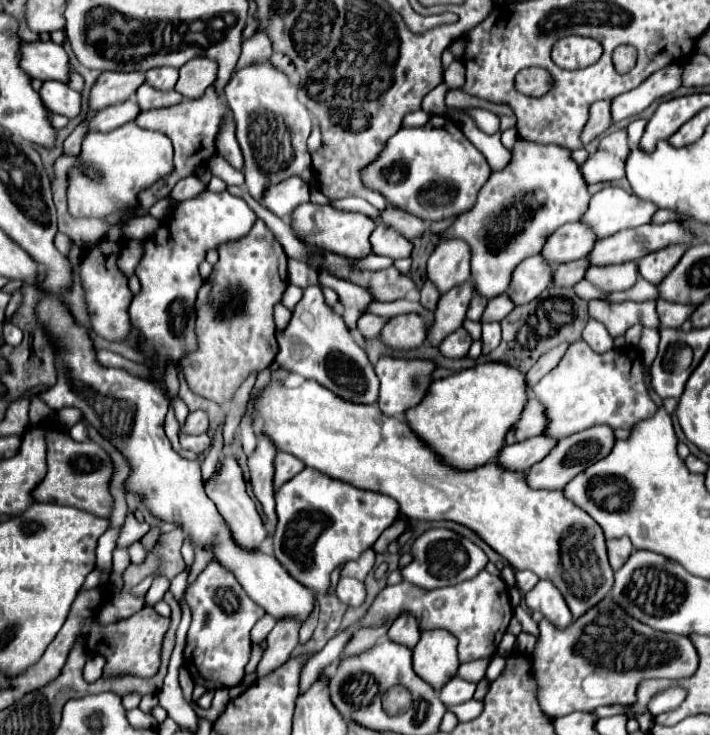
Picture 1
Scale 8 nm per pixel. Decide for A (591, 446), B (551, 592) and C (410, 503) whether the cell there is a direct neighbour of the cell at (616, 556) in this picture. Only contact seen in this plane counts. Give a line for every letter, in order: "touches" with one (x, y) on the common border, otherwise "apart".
A: apart
B: apart
C: touches (607, 556)

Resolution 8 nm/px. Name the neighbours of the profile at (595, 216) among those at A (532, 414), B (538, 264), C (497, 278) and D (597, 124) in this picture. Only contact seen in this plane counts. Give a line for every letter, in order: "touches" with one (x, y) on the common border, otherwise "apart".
A: apart
B: apart
C: touches (587, 208)
D: apart

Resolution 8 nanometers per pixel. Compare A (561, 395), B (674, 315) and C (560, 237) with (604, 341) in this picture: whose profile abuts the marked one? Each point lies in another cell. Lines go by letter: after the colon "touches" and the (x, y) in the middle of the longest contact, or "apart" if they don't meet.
A: touches (593, 349)
B: apart
C: apart

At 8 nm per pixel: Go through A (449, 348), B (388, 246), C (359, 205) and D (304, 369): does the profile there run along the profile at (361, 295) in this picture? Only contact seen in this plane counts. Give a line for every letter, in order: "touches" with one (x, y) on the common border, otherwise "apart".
A: apart
B: apart
C: apart
D: touches (344, 321)

